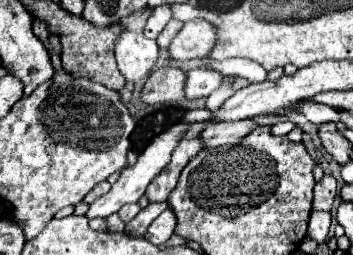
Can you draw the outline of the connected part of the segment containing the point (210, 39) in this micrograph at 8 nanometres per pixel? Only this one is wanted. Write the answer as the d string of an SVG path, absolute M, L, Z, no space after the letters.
M189 20L179 30L169 46L169 54L175 60L189 60L189 58L203 58L213 50L217 44L217 28L207 20Z

